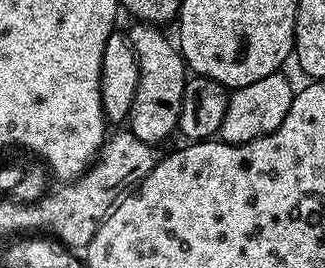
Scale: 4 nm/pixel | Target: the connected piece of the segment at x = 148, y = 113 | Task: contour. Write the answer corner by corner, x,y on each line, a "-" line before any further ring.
130,22
127,34
131,49
139,61
139,86
135,89
135,101
131,101
131,113
127,129
139,141
160,145
169,134
177,131
179,105
183,105
183,89
187,78
187,64
181,56
178,44
164,35
155,23

